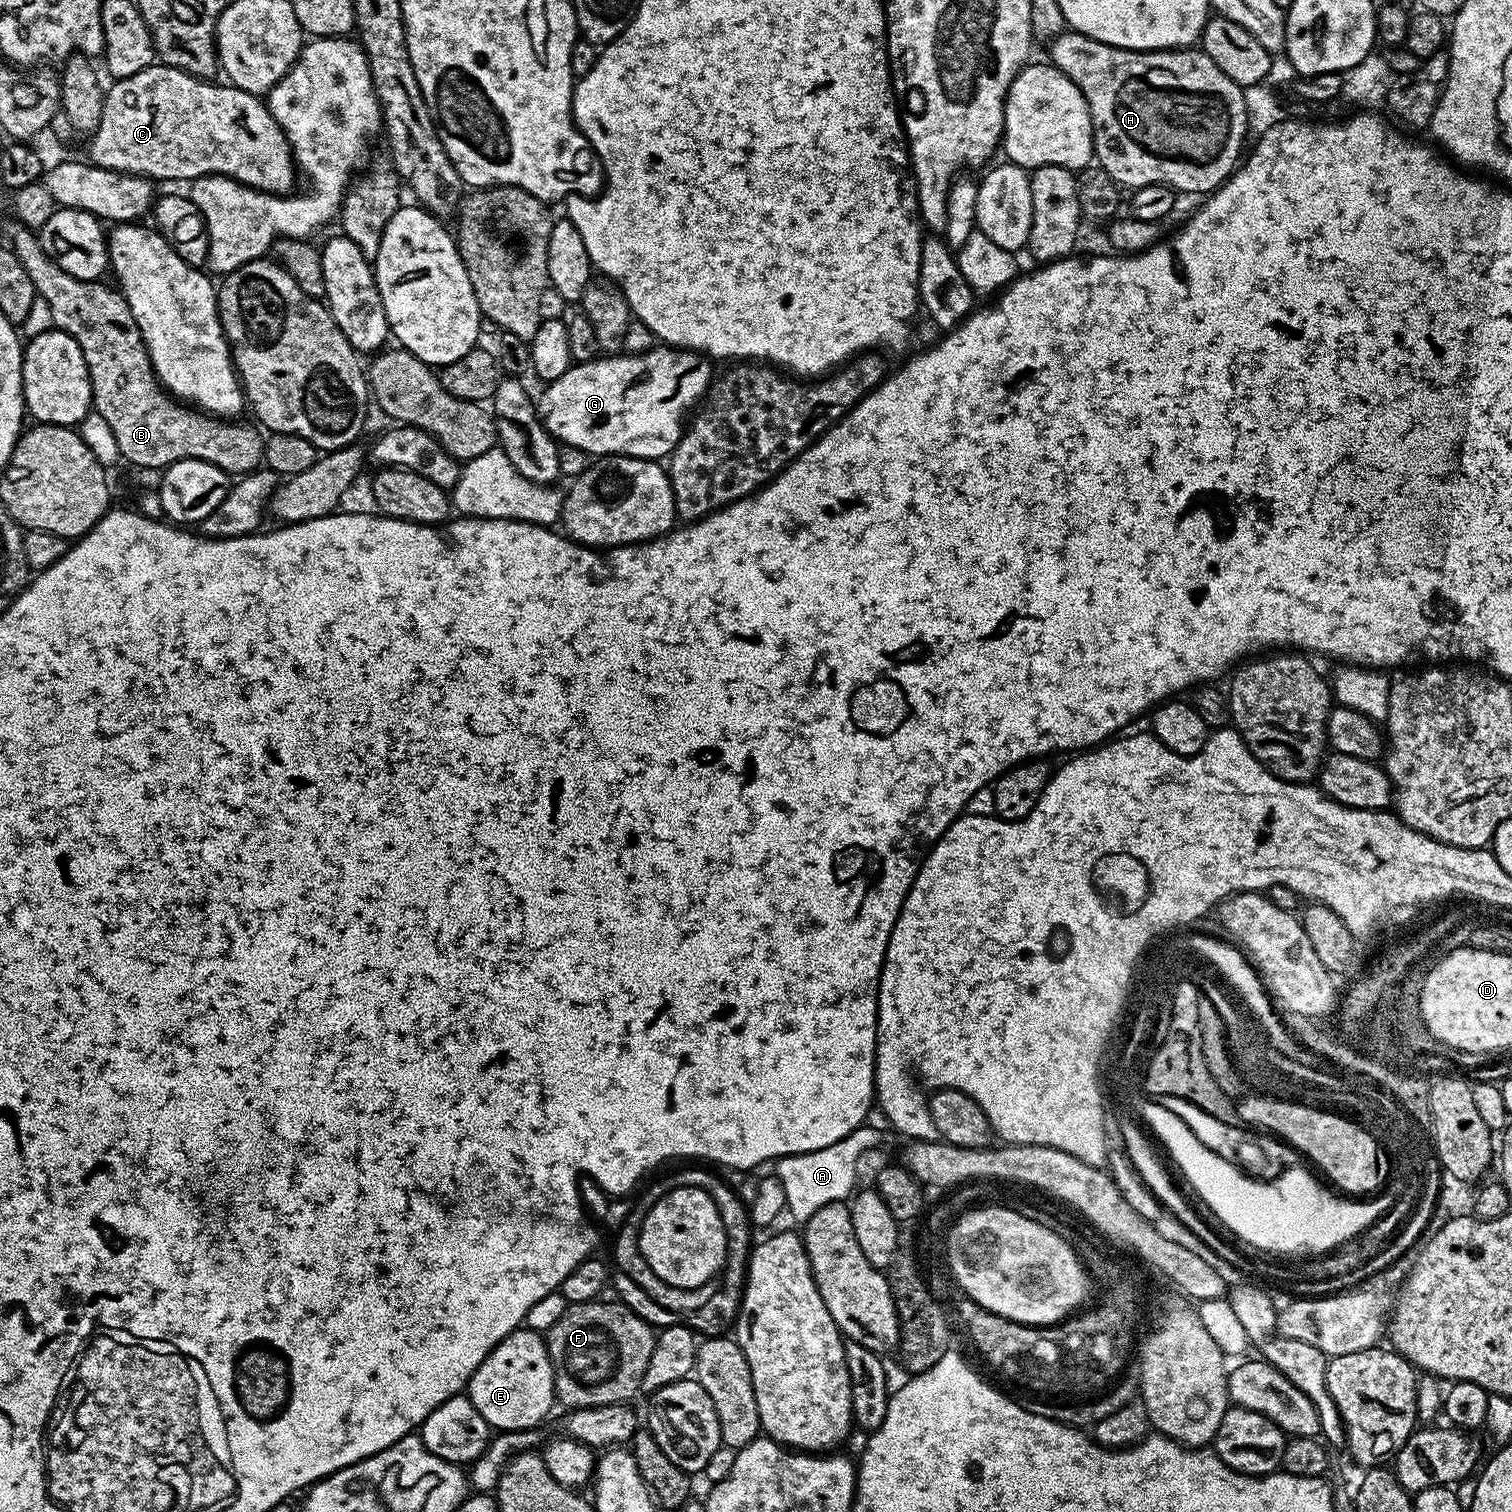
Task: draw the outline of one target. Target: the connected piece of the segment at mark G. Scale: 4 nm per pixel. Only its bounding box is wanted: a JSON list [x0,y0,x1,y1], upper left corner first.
[538,346,714,461]

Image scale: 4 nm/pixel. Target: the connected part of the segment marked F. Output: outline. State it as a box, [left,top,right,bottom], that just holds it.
[546,1298,656,1409]

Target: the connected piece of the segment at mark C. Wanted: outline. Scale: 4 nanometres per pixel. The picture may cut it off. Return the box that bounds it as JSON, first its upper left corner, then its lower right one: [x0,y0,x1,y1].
[87,62,298,194]

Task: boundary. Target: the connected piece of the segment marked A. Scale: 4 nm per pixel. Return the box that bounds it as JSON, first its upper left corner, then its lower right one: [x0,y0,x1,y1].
[774,1127,876,1222]

